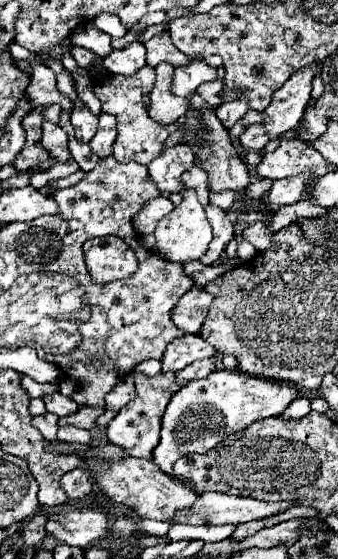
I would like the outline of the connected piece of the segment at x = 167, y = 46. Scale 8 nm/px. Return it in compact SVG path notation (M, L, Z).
M166 29L162 33L156 33L150 41L144 41L144 47L148 51L148 65L152 65L152 67L156 67L162 61L172 63L172 67L182 67L188 63L188 57L182 55L174 47L170 33Z

